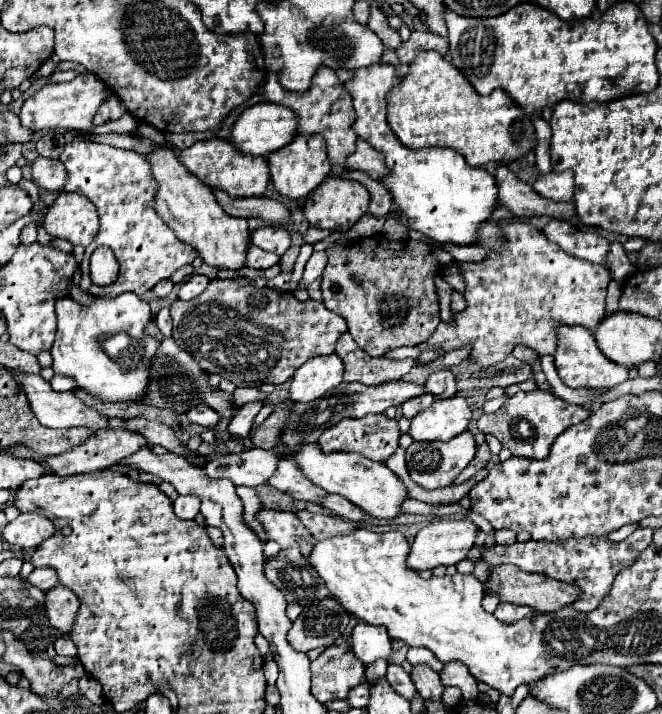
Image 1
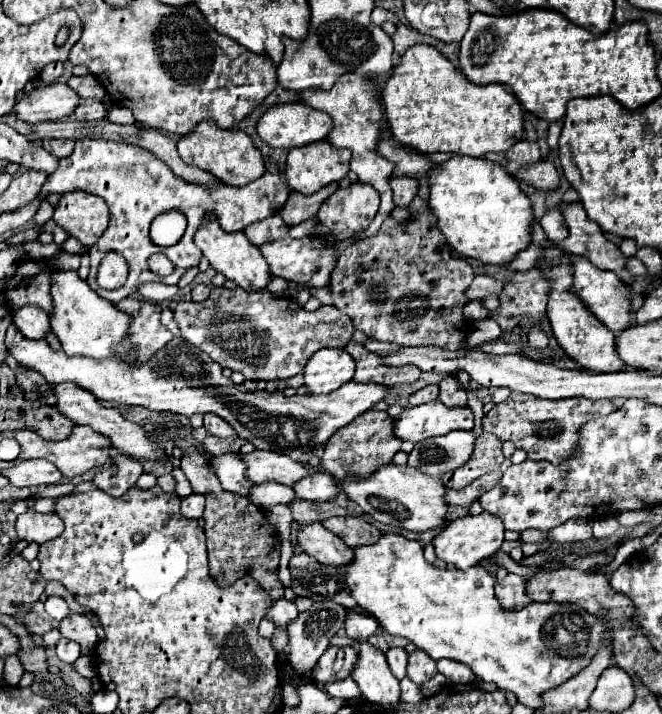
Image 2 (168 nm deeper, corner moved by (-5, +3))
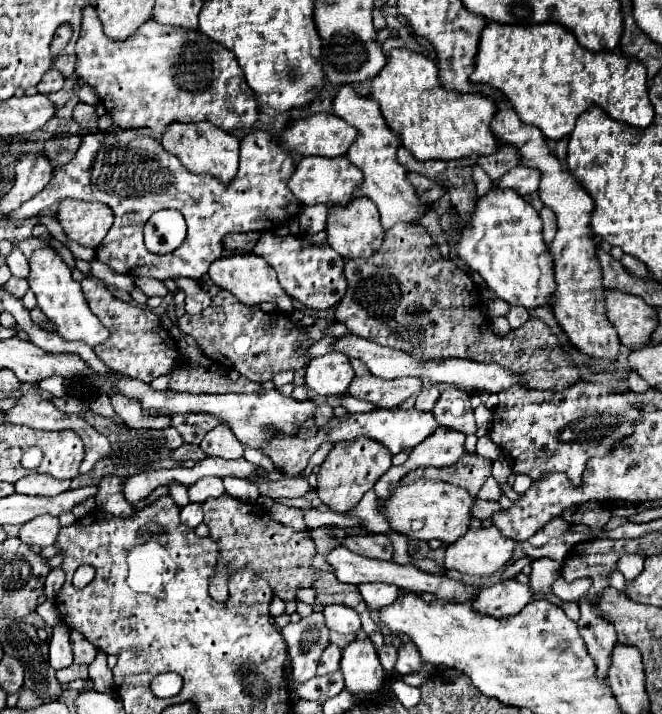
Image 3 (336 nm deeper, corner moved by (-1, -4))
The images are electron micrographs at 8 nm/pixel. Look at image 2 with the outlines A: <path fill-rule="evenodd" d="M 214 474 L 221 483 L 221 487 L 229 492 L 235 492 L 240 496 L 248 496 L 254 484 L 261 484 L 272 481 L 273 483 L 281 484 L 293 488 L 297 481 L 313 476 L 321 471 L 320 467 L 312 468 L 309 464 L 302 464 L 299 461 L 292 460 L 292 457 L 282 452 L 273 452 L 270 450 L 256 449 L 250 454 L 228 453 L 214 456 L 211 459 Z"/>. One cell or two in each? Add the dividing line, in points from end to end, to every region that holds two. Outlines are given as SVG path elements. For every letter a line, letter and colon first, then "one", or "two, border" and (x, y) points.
A: two, border (240, 453), (240, 458), (245, 463), (245, 474), (254, 483)

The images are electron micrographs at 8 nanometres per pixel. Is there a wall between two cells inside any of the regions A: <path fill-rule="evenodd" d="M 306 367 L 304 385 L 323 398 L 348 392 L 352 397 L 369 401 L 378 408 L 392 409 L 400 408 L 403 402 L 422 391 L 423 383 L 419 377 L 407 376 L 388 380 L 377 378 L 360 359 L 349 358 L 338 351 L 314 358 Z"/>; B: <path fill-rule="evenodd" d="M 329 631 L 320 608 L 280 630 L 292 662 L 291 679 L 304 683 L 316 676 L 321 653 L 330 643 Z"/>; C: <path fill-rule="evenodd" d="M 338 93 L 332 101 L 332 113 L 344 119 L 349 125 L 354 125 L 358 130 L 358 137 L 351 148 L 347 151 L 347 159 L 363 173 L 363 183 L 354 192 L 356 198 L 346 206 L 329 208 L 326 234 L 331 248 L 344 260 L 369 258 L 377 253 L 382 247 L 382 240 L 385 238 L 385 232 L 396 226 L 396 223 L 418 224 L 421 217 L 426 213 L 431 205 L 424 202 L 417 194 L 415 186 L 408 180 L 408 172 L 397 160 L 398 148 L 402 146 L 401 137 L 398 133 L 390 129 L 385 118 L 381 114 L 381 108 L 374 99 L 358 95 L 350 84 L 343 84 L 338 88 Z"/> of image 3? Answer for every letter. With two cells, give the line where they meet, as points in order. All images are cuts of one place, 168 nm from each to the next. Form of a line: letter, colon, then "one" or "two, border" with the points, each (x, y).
A: two, border (350, 358), (350, 366), (354, 373), (348, 385), (348, 391)
B: one
C: two, border (356, 196), (363, 195), (373, 203), (378, 212), (380, 225), (385, 231)

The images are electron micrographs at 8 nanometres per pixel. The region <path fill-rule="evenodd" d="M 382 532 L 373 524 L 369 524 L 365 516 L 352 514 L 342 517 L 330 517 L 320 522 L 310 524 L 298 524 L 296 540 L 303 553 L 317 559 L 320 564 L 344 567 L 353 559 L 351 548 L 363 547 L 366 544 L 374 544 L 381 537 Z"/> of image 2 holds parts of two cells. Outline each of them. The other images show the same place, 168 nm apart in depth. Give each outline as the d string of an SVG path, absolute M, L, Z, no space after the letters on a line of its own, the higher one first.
M357 514L327 518L322 522L322 526L343 539L350 548L374 544L382 534L373 524L369 524L365 516Z
M320 522L298 524L296 540L302 552L317 559L320 564L344 567L344 564L353 559L350 546L325 529Z

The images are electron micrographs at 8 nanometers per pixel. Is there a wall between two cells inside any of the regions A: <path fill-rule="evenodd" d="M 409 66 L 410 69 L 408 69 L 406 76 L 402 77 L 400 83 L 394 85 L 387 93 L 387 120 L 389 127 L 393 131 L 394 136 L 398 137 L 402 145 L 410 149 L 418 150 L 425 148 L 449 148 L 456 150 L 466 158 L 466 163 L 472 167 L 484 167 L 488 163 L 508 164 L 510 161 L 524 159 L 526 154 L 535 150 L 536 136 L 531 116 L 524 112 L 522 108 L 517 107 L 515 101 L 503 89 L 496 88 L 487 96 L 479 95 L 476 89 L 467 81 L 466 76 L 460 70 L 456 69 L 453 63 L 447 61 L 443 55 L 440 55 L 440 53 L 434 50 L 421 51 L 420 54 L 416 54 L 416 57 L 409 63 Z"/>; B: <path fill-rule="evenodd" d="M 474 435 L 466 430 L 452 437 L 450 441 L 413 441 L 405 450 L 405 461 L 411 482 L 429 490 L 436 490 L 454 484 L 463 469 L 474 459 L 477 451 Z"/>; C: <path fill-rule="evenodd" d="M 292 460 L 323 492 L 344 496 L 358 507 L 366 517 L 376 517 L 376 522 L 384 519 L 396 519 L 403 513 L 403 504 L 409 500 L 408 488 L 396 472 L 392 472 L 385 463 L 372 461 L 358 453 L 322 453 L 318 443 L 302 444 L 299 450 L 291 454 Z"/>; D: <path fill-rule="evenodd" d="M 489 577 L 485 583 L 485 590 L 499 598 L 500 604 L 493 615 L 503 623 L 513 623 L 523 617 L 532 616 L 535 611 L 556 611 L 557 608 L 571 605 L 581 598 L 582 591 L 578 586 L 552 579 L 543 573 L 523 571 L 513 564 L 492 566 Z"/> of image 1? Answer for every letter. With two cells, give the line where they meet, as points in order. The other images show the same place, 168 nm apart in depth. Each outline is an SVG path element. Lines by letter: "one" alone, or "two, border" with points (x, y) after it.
A: one
B: one
C: one
D: two, border (500, 602), (505, 601), (517, 605), (527, 605), (535, 610)

